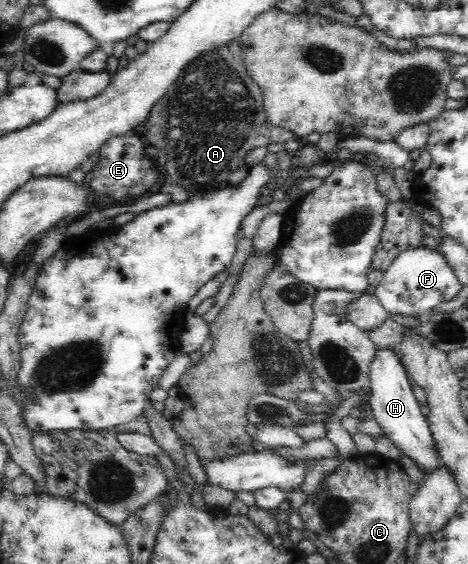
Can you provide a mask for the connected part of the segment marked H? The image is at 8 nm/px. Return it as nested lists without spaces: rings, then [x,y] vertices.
[[[377,347],[368,372],[369,388],[368,404],[372,409],[373,418],[376,419],[385,437],[395,443],[403,454],[417,463],[426,474],[435,470],[442,461],[435,455],[435,445],[429,429],[427,416],[421,412],[422,406],[417,402],[411,389],[412,380],[405,366],[395,354],[393,347]]]

